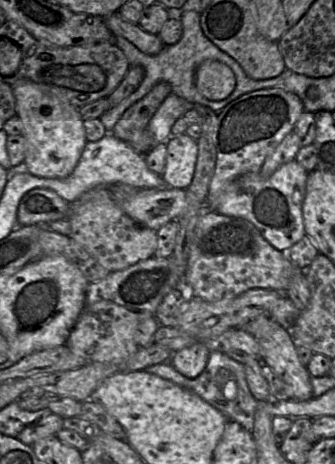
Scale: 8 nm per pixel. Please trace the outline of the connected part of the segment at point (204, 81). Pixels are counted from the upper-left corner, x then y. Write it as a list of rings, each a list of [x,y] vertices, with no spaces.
[[[206,60],[196,69],[194,83],[203,97],[212,101],[221,101],[235,89],[236,78],[233,71],[224,63]]]

